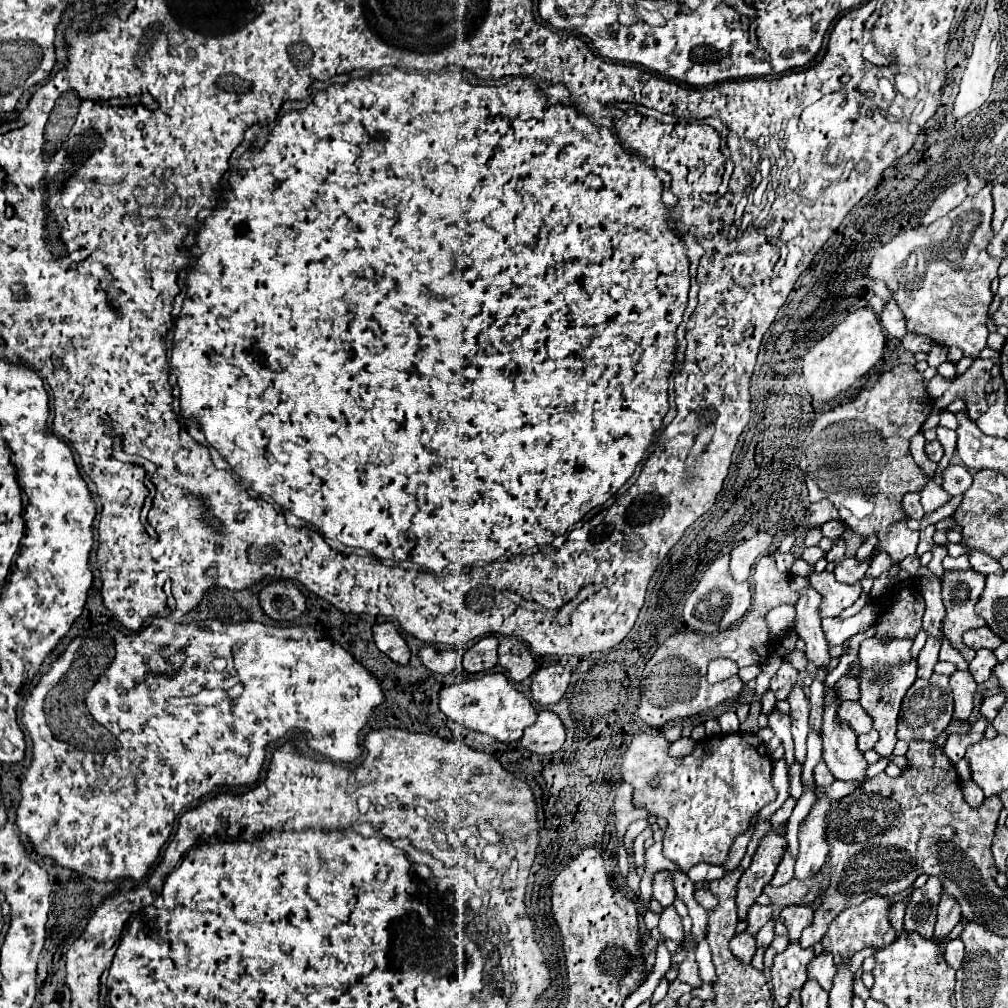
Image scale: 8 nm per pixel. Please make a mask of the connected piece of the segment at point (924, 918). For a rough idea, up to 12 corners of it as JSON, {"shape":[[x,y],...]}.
{"shape":[[929,877],[915,889],[905,929],[931,939],[943,887]]}

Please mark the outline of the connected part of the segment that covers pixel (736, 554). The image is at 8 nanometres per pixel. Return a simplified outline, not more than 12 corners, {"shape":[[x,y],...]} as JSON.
{"shape":[[757,533],[731,551],[729,573],[747,581],[751,565],[769,551],[773,537]]}

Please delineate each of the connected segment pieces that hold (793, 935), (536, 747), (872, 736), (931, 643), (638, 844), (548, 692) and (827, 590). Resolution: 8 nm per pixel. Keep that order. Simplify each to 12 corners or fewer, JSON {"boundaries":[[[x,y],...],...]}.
{"boundaries":[[[789,905],[781,911],[789,941],[799,941],[811,925],[809,905]],[[539,711],[521,745],[551,755],[565,741],[565,727],[553,711]],[[873,729],[859,735],[859,751],[869,751],[875,747],[879,733]],[[927,639],[917,657],[917,677],[929,679],[941,639]],[[647,827],[633,845],[637,867],[645,865],[645,841],[653,836]],[[551,665],[531,675],[531,697],[541,705],[557,703],[569,673]],[[825,579],[809,580],[823,597],[821,617],[837,617],[861,595],[859,583]]]}

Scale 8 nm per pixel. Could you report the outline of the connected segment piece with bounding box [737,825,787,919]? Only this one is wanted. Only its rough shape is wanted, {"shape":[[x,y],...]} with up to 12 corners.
{"shape":[[787,825],[767,835],[737,883],[737,913],[745,913],[771,881],[785,849]]}

